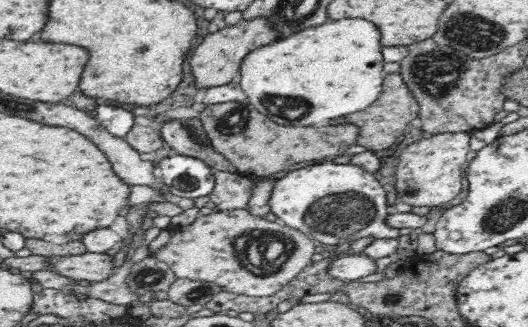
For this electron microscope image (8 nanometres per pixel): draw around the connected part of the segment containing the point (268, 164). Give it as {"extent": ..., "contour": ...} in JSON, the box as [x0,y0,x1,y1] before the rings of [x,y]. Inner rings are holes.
{"extent":[197,102,358,179],"contour":[[[224,102],[206,105],[206,108],[199,112],[197,118],[202,123],[206,136],[210,139],[214,151],[222,154],[232,165],[236,172],[251,176],[253,179],[273,176],[290,170],[294,164],[312,164],[313,161],[326,159],[330,162],[349,146],[356,144],[358,130],[352,124],[339,125],[337,128],[329,128],[330,132],[324,132],[322,126],[306,126],[306,128],[290,128],[290,126],[278,126],[272,120],[264,118],[256,110],[248,116],[240,112],[238,102]],[[246,118],[246,124],[240,122]],[[330,134],[330,136],[328,136]]]}

